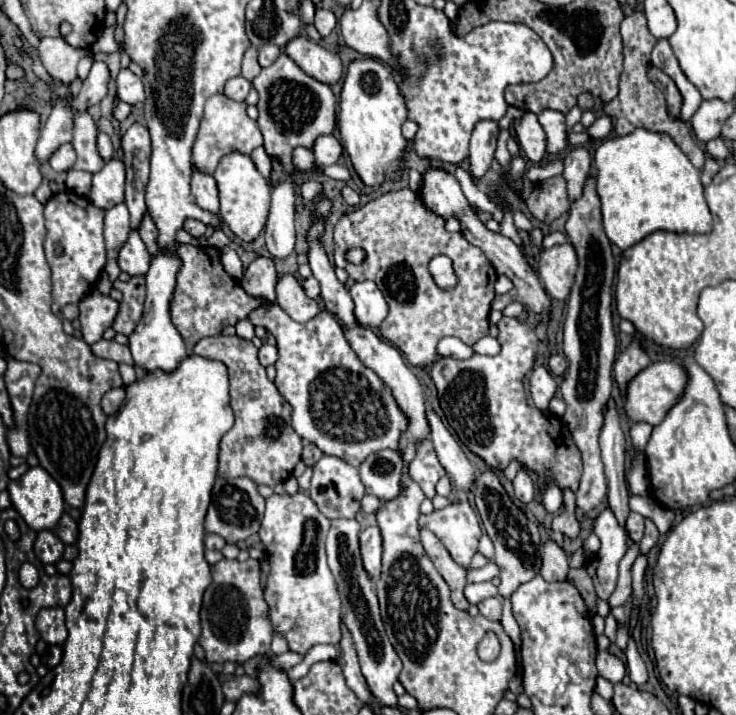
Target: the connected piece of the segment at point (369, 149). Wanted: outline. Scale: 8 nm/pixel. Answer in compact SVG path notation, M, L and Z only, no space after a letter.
M370 57L352 61L340 95L338 129L342 145L364 185L376 187L384 181L400 181L400 159L408 145L402 135L402 123L406 117L406 103L394 81L392 69Z

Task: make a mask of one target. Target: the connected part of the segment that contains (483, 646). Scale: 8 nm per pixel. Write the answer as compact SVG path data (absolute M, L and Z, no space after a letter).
M484 639L480 645L478 645L478 655L482 661L488 661L488 659L496 659L500 653L500 643L498 639Z

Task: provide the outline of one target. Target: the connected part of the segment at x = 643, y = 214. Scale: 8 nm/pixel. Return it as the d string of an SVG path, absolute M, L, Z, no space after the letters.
M636 129L626 137L610 137L594 153L604 229L612 243L628 249L654 231L708 233L712 215L704 199L700 171L662 133Z

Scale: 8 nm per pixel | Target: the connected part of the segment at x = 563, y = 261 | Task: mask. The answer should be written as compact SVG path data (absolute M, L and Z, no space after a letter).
M562 243L542 251L538 263L538 277L550 297L564 301L570 295L576 269L578 257L574 247L570 243Z

